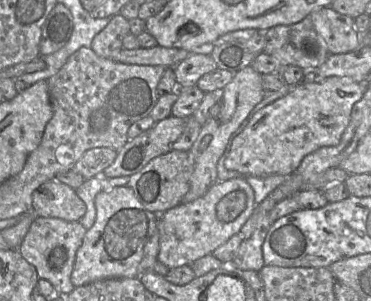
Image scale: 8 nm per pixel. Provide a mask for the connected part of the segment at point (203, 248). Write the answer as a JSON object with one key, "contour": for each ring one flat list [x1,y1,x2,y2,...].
{"contour":[[233,178,214,183,203,196,192,202,181,202,158,215,158,262,173,269,191,265,199,258,212,254,242,228,255,208,254,191,244,179]]}

